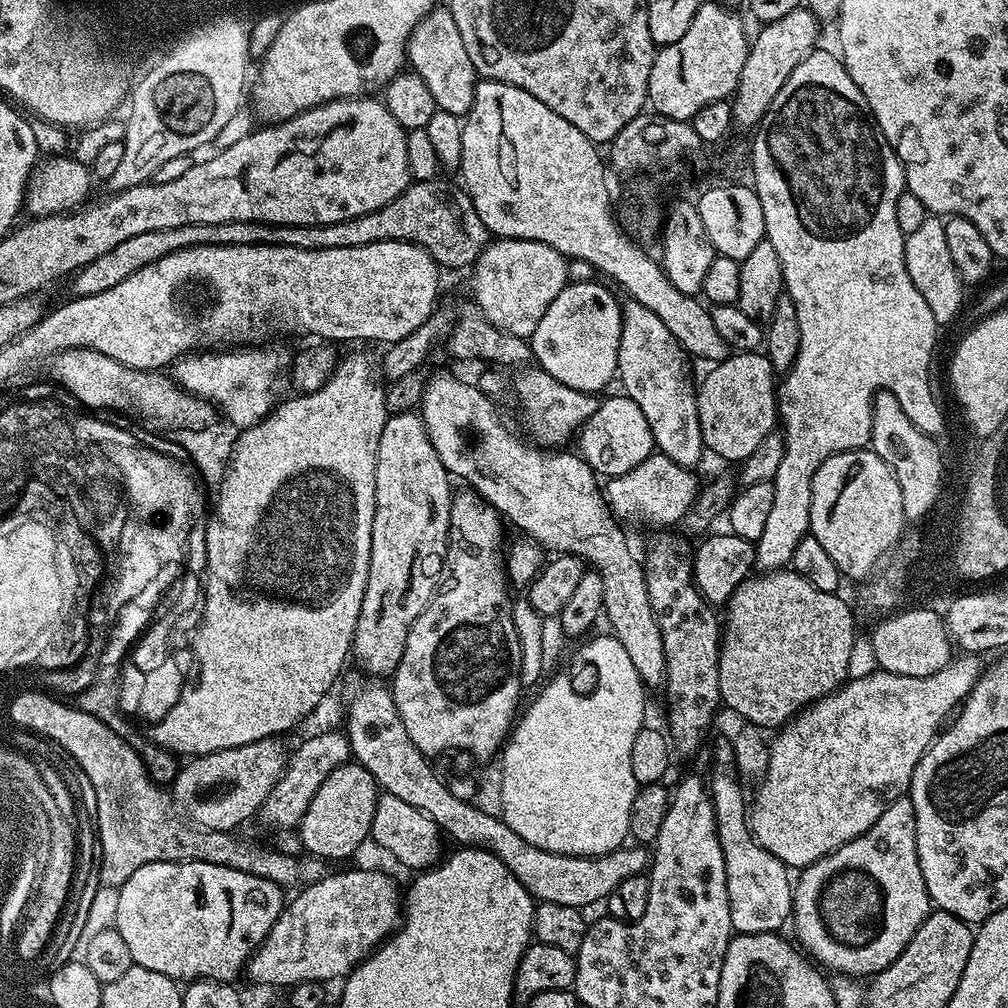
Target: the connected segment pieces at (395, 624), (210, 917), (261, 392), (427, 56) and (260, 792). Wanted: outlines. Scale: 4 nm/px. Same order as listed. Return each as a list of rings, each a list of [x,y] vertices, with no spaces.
[[[415,411],[393,412],[388,417],[386,426],[382,426],[382,438],[378,441],[378,462],[376,463],[376,473],[374,474],[374,526],[372,527],[372,537],[370,538],[370,570],[366,578],[366,594],[362,594],[362,610],[358,614],[358,626],[354,630],[352,639],[351,655],[357,660],[359,667],[367,675],[377,678],[391,677],[396,671],[398,662],[406,650],[406,638],[410,634],[410,626],[426,610],[426,606],[431,602],[433,596],[438,591],[441,576],[444,575],[444,557],[448,555],[448,537],[450,535],[450,510],[452,509],[452,498],[454,495],[453,481],[448,475],[446,466],[442,466],[442,458],[438,458],[438,450],[434,450],[434,442],[430,442],[430,434],[426,434],[424,420]]]
[[[167,860],[138,866],[130,878],[119,887],[118,910],[115,920],[118,934],[130,949],[133,964],[146,970],[158,970],[177,982],[193,980],[235,981],[236,975],[248,967],[252,953],[259,948],[266,934],[286,906],[281,885],[230,866],[197,860]]]
[[[264,346],[188,352],[171,365],[170,375],[184,391],[208,401],[219,409],[223,419],[225,416],[236,430],[243,430],[265,420],[272,413],[281,395],[280,383],[286,380],[283,354],[276,348],[260,347]]]
[[[446,6],[433,8],[420,20],[408,39],[406,60],[411,71],[417,72],[422,82],[426,82],[430,94],[434,94],[434,102],[439,111],[461,118],[467,117],[474,102],[478,77],[474,62],[470,62],[470,54],[466,54],[462,33],[455,25],[452,12]]]
[[[269,738],[189,759],[179,769],[170,791],[185,809],[188,807],[192,811],[191,819],[197,825],[218,832],[239,829],[236,827],[246,823],[252,812],[259,813],[263,809],[270,790],[274,790],[278,778],[284,773],[286,748],[284,752],[280,742]]]

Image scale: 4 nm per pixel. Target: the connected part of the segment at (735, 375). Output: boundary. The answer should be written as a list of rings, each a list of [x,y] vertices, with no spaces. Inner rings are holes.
[[[763,351],[737,352],[713,363],[695,389],[698,423],[705,449],[724,460],[750,458],[755,448],[777,427],[778,376]]]

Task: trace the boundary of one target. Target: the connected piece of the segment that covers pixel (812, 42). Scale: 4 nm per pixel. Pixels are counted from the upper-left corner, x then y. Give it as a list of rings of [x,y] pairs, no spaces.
[[[801,6],[790,10],[790,14],[786,14],[783,18],[767,21],[761,28],[764,29],[757,36],[751,37],[746,54],[746,66],[742,66],[742,74],[740,75],[740,87],[734,93],[732,114],[737,125],[755,126],[760,123],[760,119],[766,114],[770,102],[774,102],[774,98],[778,95],[778,90],[782,90],[782,86],[786,86],[786,78],[790,78],[790,74],[794,74],[798,62],[806,59],[811,52],[817,51],[816,39],[820,36],[822,24],[817,20],[816,13],[808,9],[807,6]]]

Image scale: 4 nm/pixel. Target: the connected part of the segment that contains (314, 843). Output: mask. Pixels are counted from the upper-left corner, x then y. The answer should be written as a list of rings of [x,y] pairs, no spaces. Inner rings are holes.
[[[355,762],[338,766],[338,770],[331,772],[326,782],[318,786],[314,798],[310,798],[310,806],[306,806],[306,814],[302,814],[298,833],[304,843],[303,851],[325,862],[354,855],[360,843],[371,837],[377,795],[378,785],[370,770]]]

